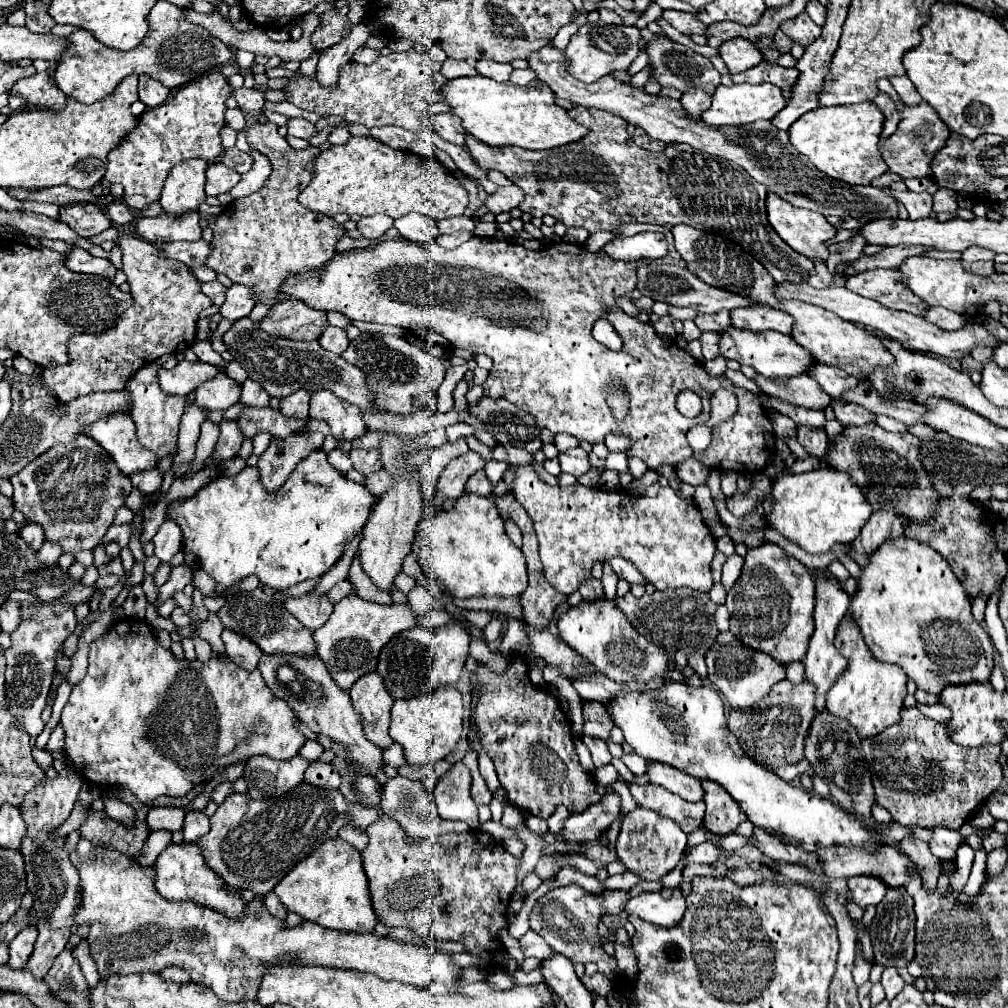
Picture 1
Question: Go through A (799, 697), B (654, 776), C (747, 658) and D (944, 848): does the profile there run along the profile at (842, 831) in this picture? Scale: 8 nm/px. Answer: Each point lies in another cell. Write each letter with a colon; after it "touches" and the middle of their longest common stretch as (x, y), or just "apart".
A: touches (743, 748)
B: touches (674, 767)
C: touches (718, 691)
D: apart

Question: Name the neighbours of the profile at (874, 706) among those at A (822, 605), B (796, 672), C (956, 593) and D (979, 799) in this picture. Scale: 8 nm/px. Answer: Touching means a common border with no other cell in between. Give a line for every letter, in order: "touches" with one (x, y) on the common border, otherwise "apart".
A: touches (841, 654)
B: apart
C: touches (871, 651)
D: touches (886, 727)

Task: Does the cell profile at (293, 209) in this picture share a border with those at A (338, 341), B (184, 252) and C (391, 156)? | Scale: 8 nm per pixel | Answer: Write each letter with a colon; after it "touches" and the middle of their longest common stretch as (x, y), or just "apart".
A: apart
B: touches (208, 256)
C: touches (307, 207)

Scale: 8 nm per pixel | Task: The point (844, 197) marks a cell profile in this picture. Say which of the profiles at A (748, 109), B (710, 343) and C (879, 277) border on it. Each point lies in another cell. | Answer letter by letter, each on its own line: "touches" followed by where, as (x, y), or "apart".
A: touches (734, 126)
B: apart
C: apart

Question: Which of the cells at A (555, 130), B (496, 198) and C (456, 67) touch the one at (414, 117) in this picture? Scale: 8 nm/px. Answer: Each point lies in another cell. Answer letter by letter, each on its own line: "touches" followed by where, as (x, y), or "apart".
A: touches (439, 91)
B: apart
C: touches (442, 73)

